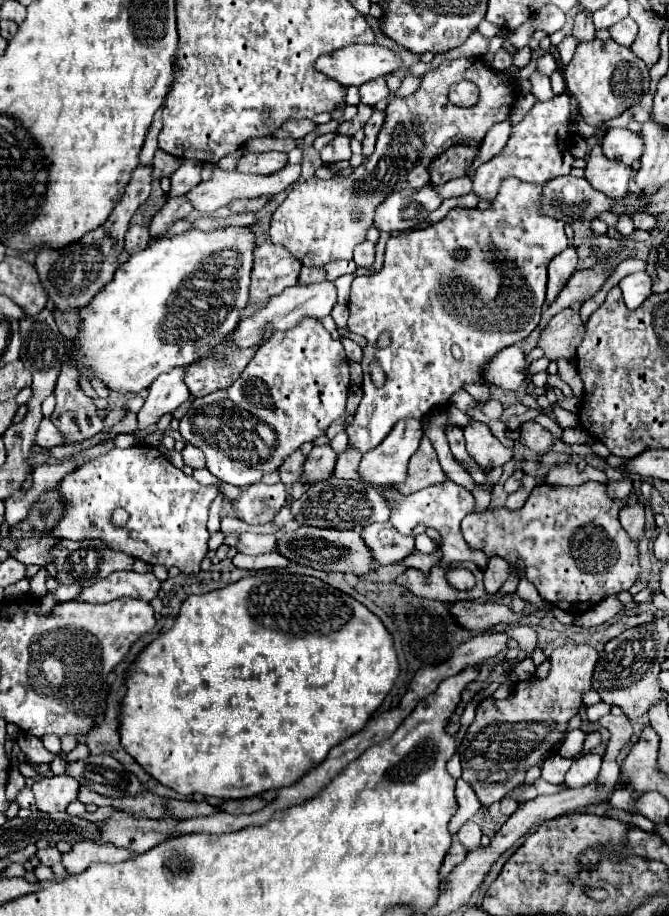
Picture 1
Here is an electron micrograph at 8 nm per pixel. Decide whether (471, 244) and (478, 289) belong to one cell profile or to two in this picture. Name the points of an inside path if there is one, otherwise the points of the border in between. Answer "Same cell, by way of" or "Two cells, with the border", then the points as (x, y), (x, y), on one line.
Same cell, by way of (476, 254), (476, 282)

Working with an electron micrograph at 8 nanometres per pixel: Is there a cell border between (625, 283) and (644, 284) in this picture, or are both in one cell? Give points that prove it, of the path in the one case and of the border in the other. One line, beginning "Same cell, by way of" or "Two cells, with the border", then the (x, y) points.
Same cell, by way of (638, 289)

